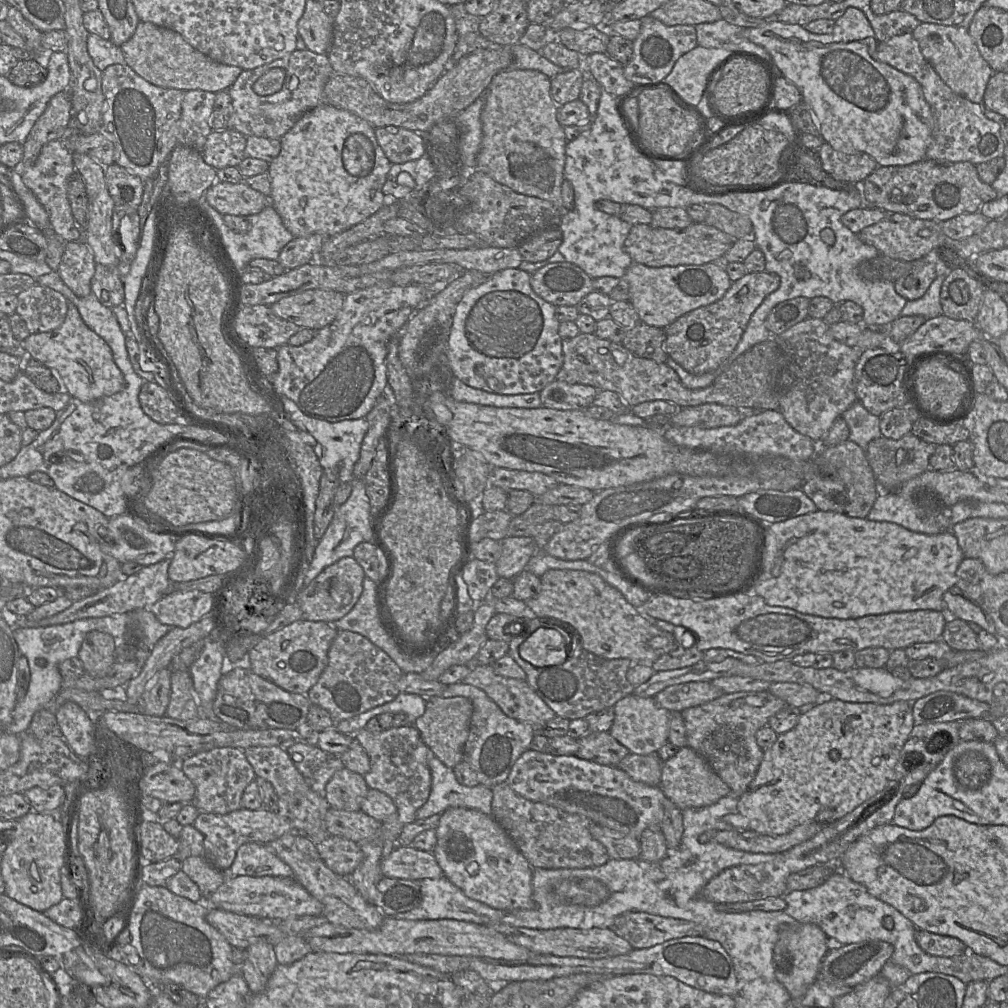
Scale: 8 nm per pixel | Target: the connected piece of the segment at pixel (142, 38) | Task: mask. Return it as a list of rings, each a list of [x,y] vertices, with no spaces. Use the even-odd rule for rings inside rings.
[[[140,21],[133,36],[120,46],[126,64],[147,82],[183,92],[203,90],[214,94],[229,90],[243,71],[218,63],[192,47],[179,33],[150,22]]]

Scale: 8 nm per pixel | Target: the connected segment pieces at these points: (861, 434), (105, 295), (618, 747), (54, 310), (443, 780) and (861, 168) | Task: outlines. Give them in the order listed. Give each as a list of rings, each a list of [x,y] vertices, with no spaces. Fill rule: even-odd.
[[[859,401],[854,402],[841,417],[849,427],[848,440],[856,443],[863,450],[871,440],[882,436],[880,417],[871,414]]]
[[[96,263],[91,280],[91,293],[108,308],[124,304],[123,278],[119,268]]]
[[[591,732],[578,739],[576,756],[605,766],[617,766],[630,751],[609,732]]]
[[[35,284],[17,296],[16,313],[25,321],[30,334],[58,328],[67,311],[66,297],[50,287]]]
[[[436,756],[429,760],[432,785],[429,799],[417,811],[416,819],[440,815],[449,808],[470,808],[492,815],[492,790],[485,785],[474,787],[459,783],[453,769],[447,767]]]
[[[824,144],[818,150],[822,168],[834,179],[862,183],[879,164],[867,153],[845,154],[836,151],[830,144]]]

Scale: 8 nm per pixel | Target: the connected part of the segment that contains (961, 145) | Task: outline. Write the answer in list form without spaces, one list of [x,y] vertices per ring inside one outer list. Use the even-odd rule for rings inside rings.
[[[912,33],[893,36],[877,44],[877,58],[895,69],[915,78],[922,87],[925,100],[931,107],[934,128],[925,159],[938,163],[987,163],[1004,155],[1006,143],[1000,134],[1000,125],[984,115],[984,105],[973,103],[956,94],[945,84],[923,56]]]

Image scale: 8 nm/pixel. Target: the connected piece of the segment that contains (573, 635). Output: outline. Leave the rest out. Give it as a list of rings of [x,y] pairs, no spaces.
[[[528,613],[528,625],[525,633],[509,642],[508,654],[526,673],[526,681],[533,691],[555,712],[568,719],[585,718],[588,714],[613,707],[620,699],[632,694],[634,686],[627,680],[627,671],[632,665],[629,659],[607,660],[584,649],[579,634],[569,629],[568,656],[564,663],[551,667],[538,668],[519,653],[519,645],[538,627],[547,624],[550,619],[541,619]]]

